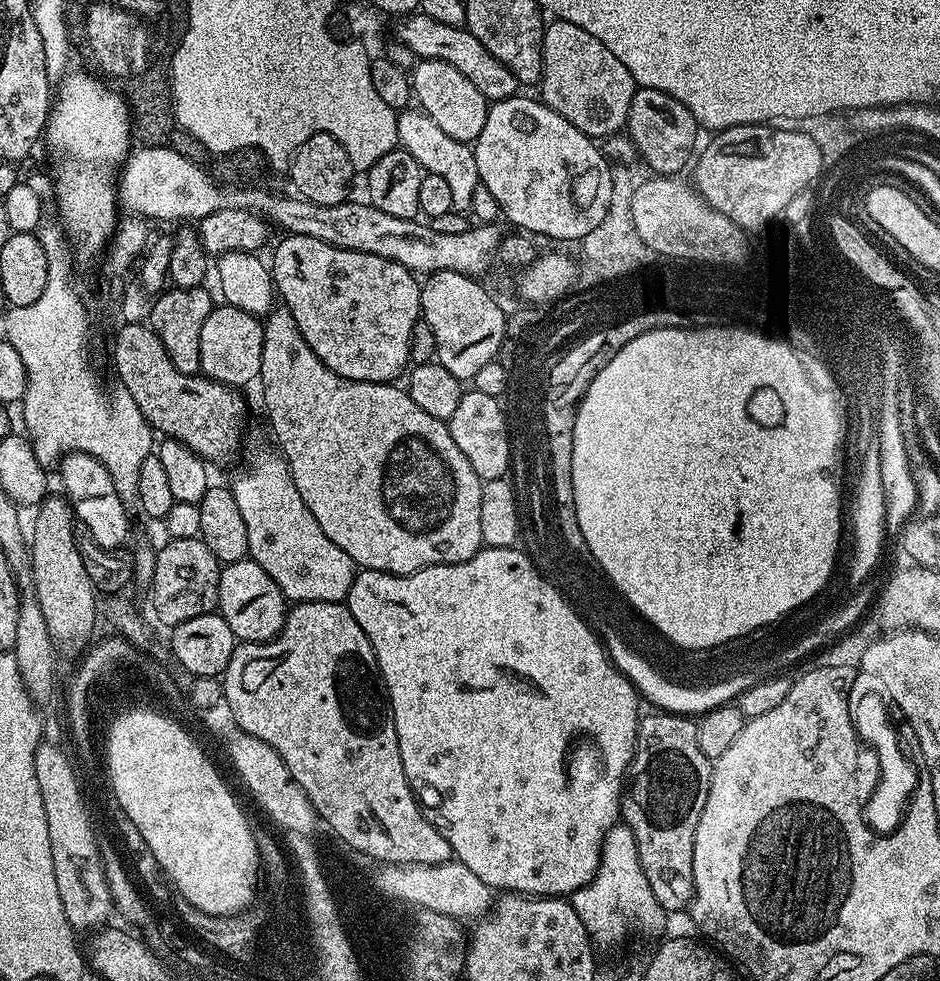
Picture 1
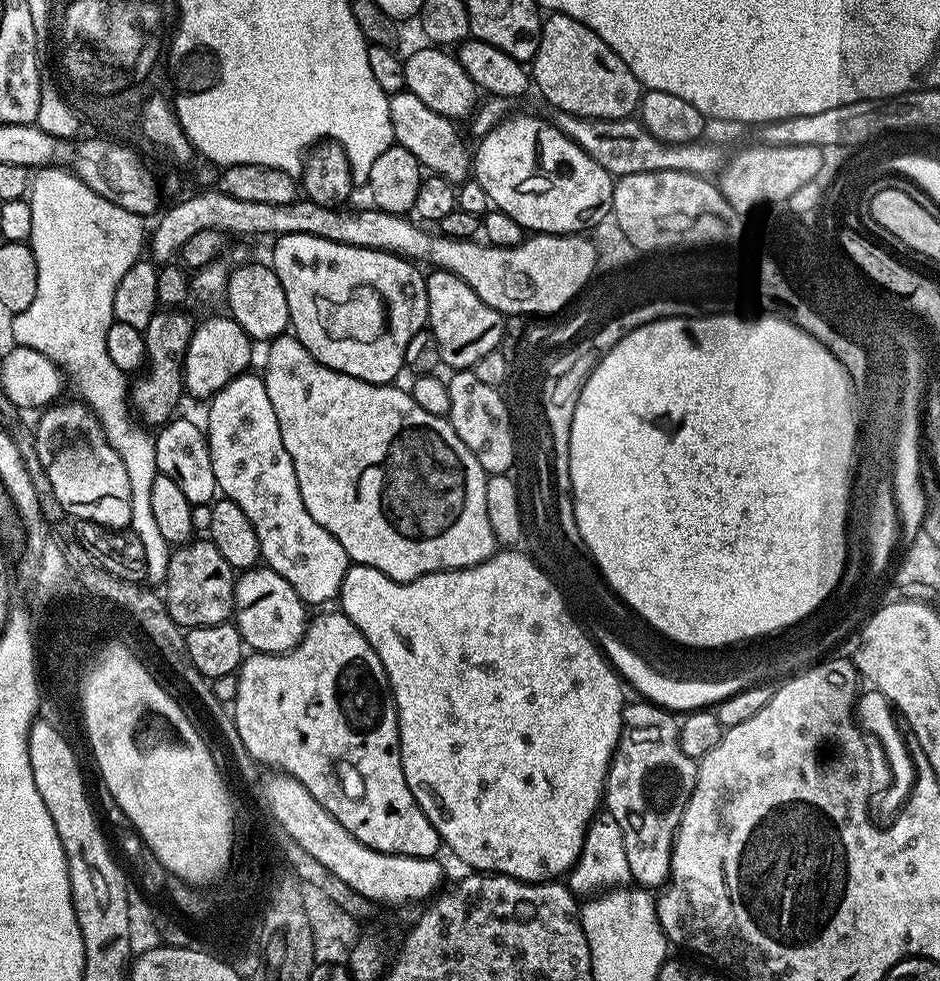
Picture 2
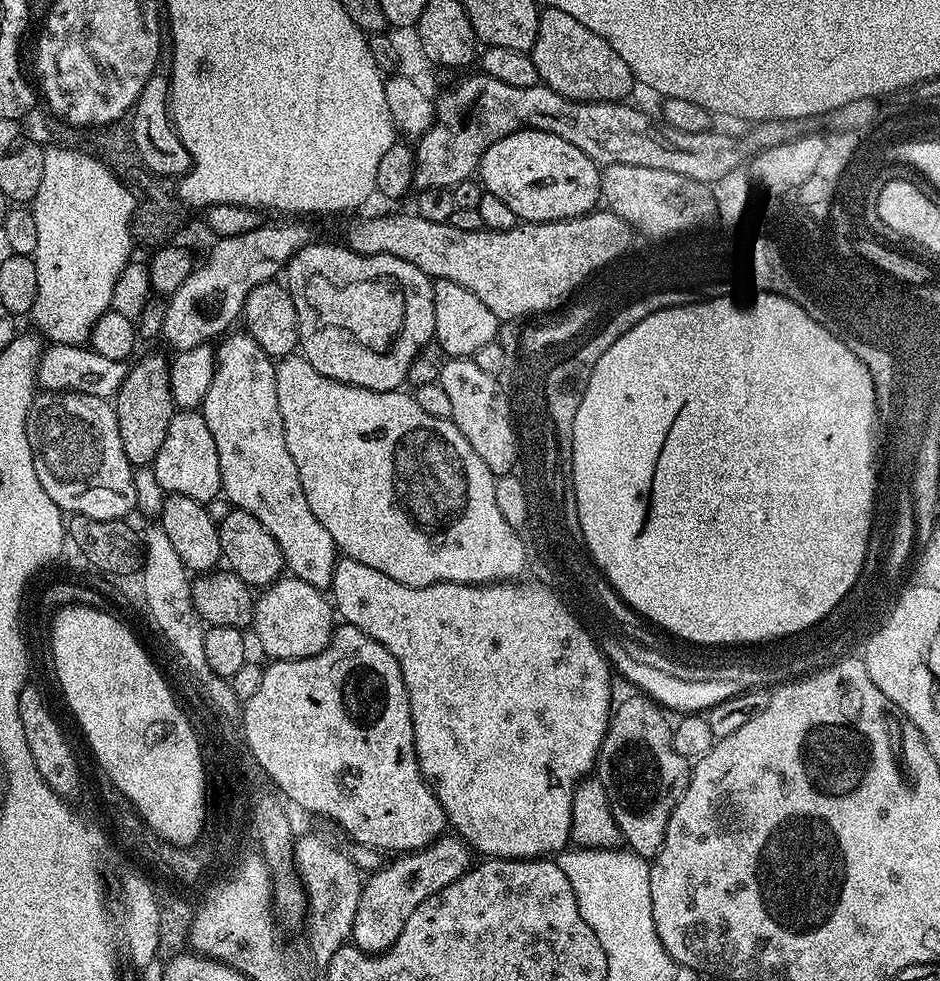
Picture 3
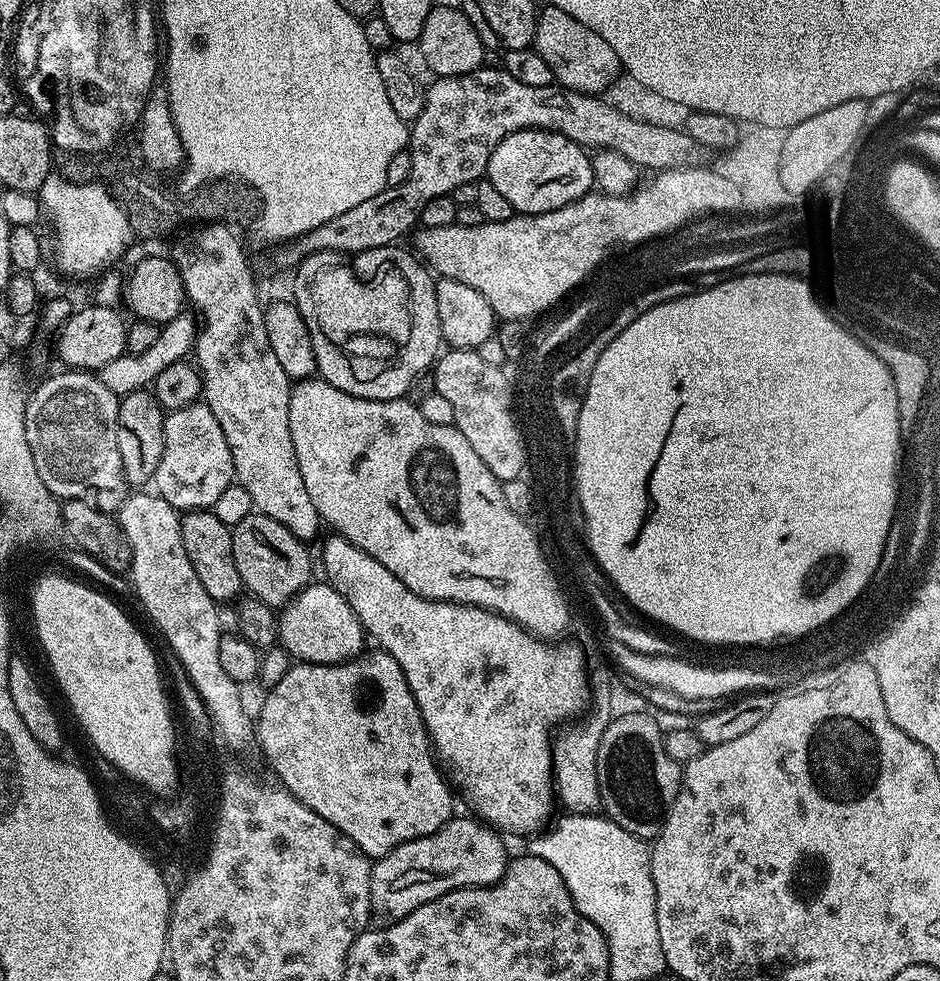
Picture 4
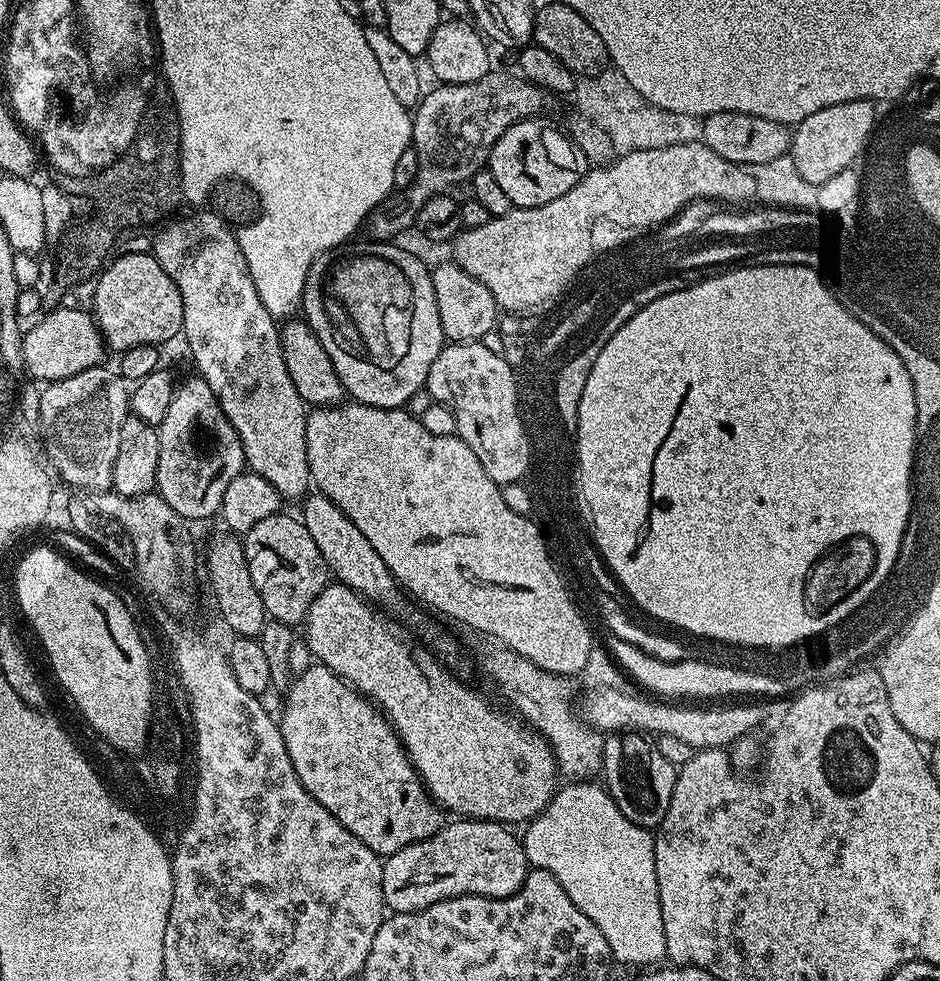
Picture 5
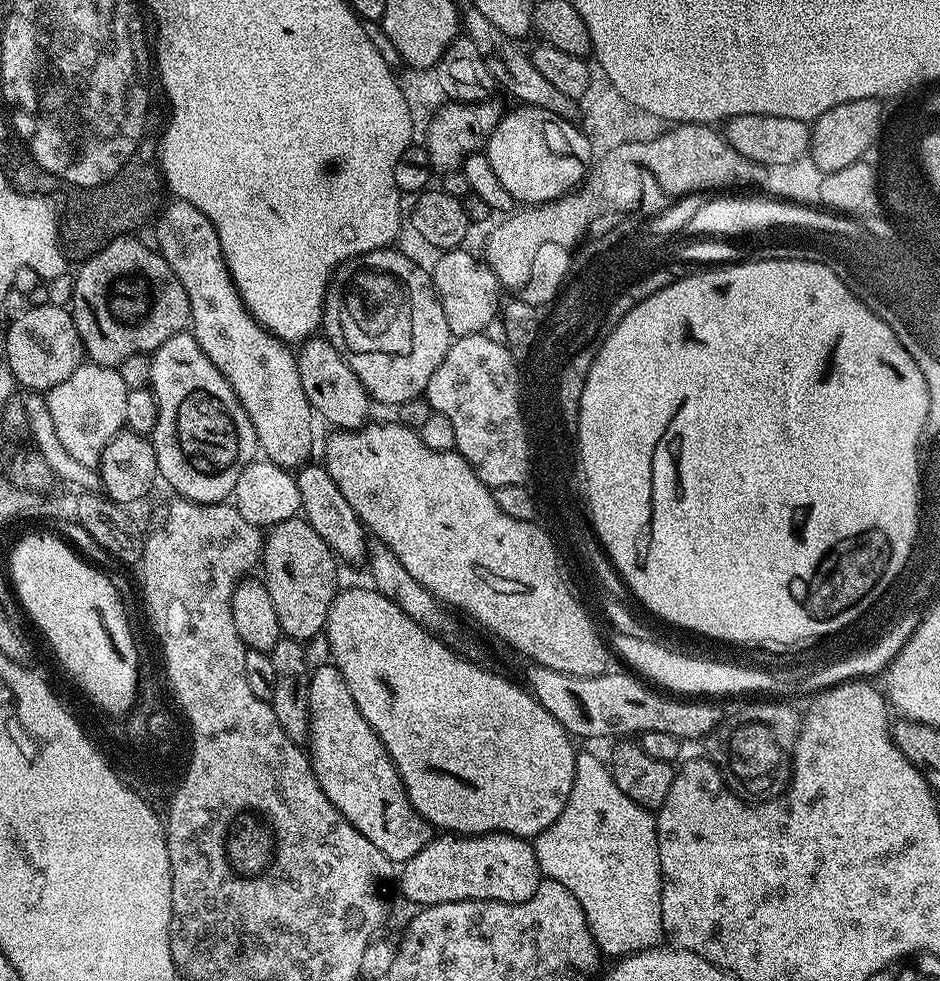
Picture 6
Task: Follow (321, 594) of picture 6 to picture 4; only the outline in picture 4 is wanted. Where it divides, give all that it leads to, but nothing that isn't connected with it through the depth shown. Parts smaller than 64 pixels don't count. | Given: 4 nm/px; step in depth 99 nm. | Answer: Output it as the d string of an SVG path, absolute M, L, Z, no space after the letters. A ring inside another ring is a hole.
M254 510L249 516L242 518L242 522L231 525L231 530L234 566L238 566L241 585L247 591L249 588L252 591L249 593L255 599L262 601L263 604L269 604L274 610L279 610L290 603L306 585L313 583L312 556L308 553L309 545L305 541L299 540L289 528L282 526L282 522L274 522L274 518Z

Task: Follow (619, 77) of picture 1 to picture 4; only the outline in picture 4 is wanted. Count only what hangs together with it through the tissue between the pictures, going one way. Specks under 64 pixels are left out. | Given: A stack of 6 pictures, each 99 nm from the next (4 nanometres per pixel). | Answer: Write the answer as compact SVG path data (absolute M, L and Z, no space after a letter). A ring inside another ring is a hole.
M547 6L539 9L536 18L534 47L546 66L550 66L552 79L559 87L580 92L583 96L600 96L607 93L611 85L621 76L621 61L610 46L608 38L594 34L590 26L582 26L578 18Z

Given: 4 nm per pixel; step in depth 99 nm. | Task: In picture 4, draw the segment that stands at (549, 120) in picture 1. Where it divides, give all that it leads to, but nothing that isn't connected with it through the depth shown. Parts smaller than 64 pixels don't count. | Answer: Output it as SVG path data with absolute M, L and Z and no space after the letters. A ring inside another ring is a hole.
M526 128L522 132L511 132L490 154L486 173L487 183L502 193L502 198L510 201L513 213L537 216L550 210L558 210L578 198L593 191L592 162L589 153L573 140L556 132L546 132L543 128Z

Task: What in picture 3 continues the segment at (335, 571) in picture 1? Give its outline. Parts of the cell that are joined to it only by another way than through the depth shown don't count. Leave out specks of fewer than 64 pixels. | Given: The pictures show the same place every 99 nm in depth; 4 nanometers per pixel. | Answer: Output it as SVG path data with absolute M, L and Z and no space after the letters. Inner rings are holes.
M233 331L231 334L225 335L219 341L216 348L216 373L214 374L214 382L210 382L210 390L206 390L206 398L202 405L202 415L206 418L206 426L210 426L210 434L214 434L214 446L218 446L218 464L220 466L220 486L223 495L229 504L246 510L250 514L254 514L254 518L258 518L258 522L262 522L262 526L266 526L266 530L274 538L274 542L278 542L278 546L284 555L284 567L293 576L297 576L302 582L310 582L310 586L321 590L331 589L332 575L336 569L336 561L338 559L338 549L334 538L330 538L330 530L326 530L326 526L322 526L322 522L318 522L318 518L314 518L314 510L310 510L310 502L306 502L306 494L302 494L302 482L298 474L298 466L294 466L294 458L290 458L290 450L286 450L286 434L282 430L282 410L278 410L278 386L276 385L276 364L273 357L266 354L266 350L262 350L262 346L258 346L258 342L248 334L247 331Z

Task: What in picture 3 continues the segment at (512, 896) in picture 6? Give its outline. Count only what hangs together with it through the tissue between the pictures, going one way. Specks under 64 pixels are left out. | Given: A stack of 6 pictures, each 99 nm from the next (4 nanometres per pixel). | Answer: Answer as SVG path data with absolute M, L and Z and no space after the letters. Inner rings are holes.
M445 834L439 840L433 840L431 844L425 848L419 848L416 852L406 852L397 855L383 866L375 869L371 873L372 876L363 881L360 889L360 897L358 898L358 914L354 914L354 926L350 937L351 943L357 948L369 954L379 954L389 948L398 938L398 934L402 934L402 926L406 926L406 918L410 918L410 914L414 914L414 910L418 910L418 906L422 906L422 902L426 902L426 898L430 898L430 894L438 894L438 890L442 890L446 886L450 886L450 882L454 882L462 873L473 867L473 853L467 844L455 834Z

